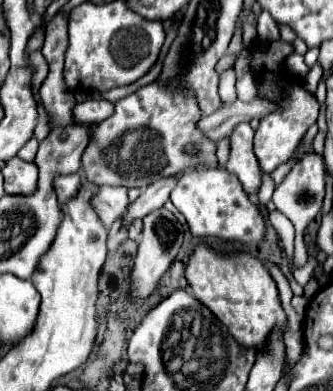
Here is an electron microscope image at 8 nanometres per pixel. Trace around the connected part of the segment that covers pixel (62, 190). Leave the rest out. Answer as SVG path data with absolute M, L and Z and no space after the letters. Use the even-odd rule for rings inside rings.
M71 173L71 175L57 175L55 177L55 193L59 203L65 203L67 199L71 199L81 187L81 175L79 173Z

